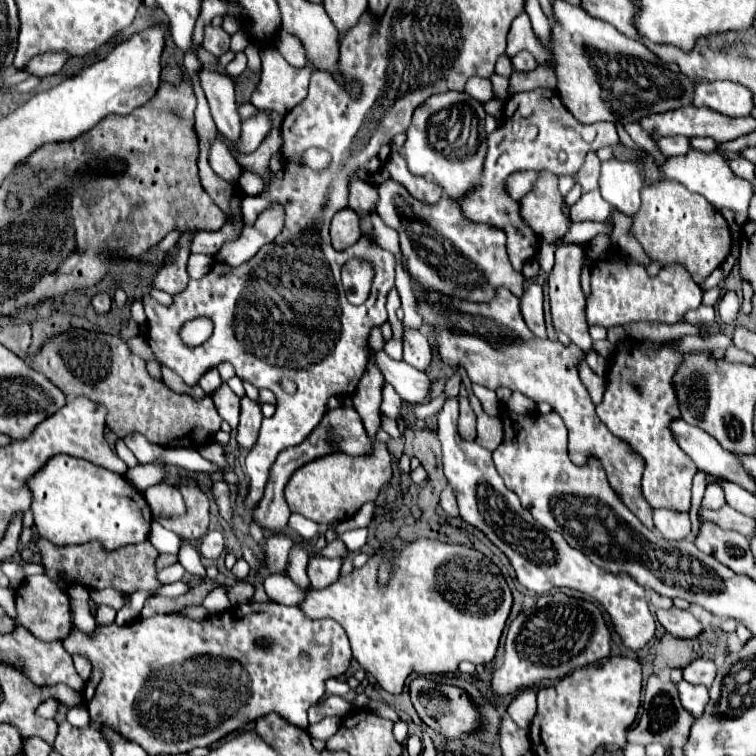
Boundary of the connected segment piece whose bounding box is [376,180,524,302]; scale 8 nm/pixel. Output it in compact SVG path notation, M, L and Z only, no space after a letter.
M394 180L378 188L378 216L400 236L400 246L408 258L408 268L422 288L438 290L470 302L488 302L494 290L504 286L512 294L522 296L524 276L516 272L506 254L506 234L490 224L474 224L462 216L460 206L452 198L440 198L434 206L426 206L412 198L404 186Z

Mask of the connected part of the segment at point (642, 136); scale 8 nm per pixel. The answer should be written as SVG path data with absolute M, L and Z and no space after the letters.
M628 124L628 126L624 126L626 128L626 132L630 134L630 138L640 146L640 148L644 148L646 152L650 152L654 158L658 158L658 160L664 160L664 156L658 152L658 148L656 148L656 142L650 138L650 134L640 126L640 124Z

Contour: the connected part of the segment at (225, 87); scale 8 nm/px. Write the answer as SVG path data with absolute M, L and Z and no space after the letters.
M202 70L200 72L200 84L206 92L210 112L214 118L214 124L222 136L226 136L230 142L240 140L240 128L242 120L236 110L234 102L234 84L228 76L216 72L216 70Z

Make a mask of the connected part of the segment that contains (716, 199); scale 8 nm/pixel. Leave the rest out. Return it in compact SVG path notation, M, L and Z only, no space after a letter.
M690 150L684 156L666 158L662 162L662 170L668 180L676 180L682 186L686 186L688 190L698 192L700 196L710 200L718 210L730 210L734 214L736 224L740 224L740 226L746 224L746 212L748 212L748 202L752 198L752 186L750 186L750 182L732 174L726 160L718 152L702 154L700 150Z

